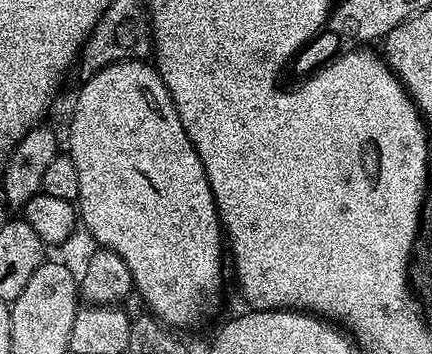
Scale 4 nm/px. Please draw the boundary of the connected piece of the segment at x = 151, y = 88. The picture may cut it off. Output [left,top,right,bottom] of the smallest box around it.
[67,60,226,328]

